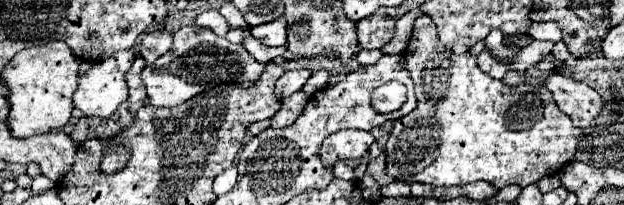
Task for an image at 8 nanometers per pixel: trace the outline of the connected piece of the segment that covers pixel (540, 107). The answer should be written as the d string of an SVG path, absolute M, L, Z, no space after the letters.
M420 16L414 22L414 32L404 54L410 78L416 86L418 106L394 122L386 142L386 172L394 180L402 180L406 184L422 182L430 186L460 186L484 180L496 188L504 188L508 184L524 188L538 182L542 176L558 174L564 164L572 162L580 130L572 126L564 112L554 108L552 94L544 86L512 88L490 78L478 68L476 58L468 52L456 56L446 50L436 36L434 22L426 16Z

